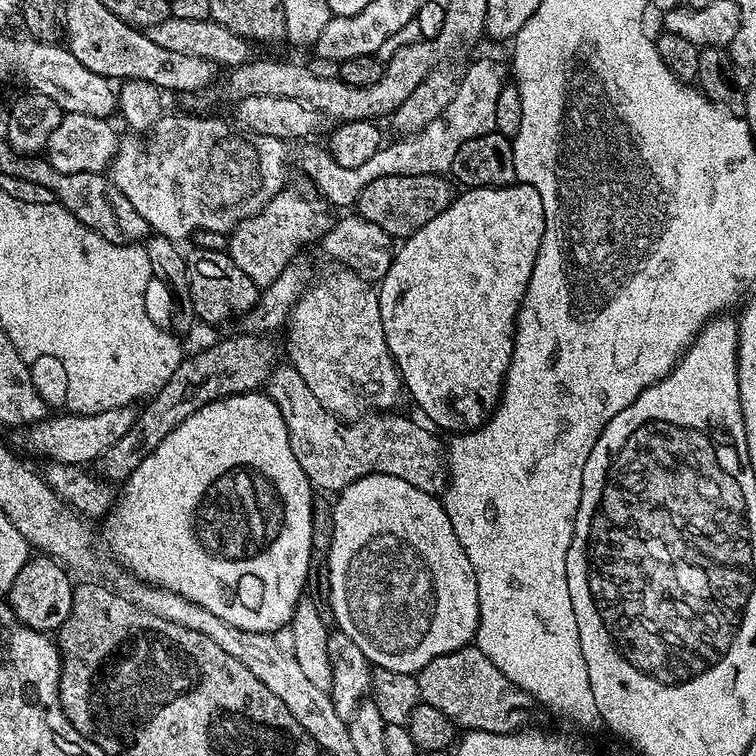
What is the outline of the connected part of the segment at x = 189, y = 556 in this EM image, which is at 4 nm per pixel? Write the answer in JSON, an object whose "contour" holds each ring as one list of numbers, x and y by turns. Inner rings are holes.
{"contour":[[263,391,243,392,237,396,227,396,221,400,202,406,186,422,179,424,154,451,145,458,142,466,128,475,123,481,124,493,119,493,114,507,106,517,108,533,104,540,116,560,124,568,133,572,137,581,155,584,157,588,165,588,198,606,208,610,222,622,230,622,230,626,238,626,238,630,254,630,255,632,279,633,279,628,287,629,292,622,296,605,300,603,306,592,308,567,311,562,311,516,314,503,314,489,306,478,302,466,298,466,298,458,294,458,294,450,290,446,290,434,286,422,282,418,282,410]]}

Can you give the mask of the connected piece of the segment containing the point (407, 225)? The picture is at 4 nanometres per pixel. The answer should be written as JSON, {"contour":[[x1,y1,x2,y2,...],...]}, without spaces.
{"contour":[[418,174,417,176,391,176,378,178,362,190,356,199,354,208,366,222,374,222,386,230,393,238,407,238,414,235,430,218,438,218,442,210,446,210,454,199,454,184,447,175]]}

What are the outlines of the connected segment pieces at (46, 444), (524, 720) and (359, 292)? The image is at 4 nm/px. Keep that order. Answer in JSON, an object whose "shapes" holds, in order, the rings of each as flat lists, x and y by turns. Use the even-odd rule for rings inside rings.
{"shapes":[[[126,407,89,416,56,414,27,429,28,444,38,455,49,456,47,459,51,463,88,466,91,460,99,461,106,454,106,450,110,450,110,446,114,446,114,442,118,442,122,434,132,428,137,418,137,413,132,411,131,407]],[[483,647,459,648,450,654,426,662,415,678,423,703,442,710,446,718,457,729,469,732,489,732,490,734,510,734,527,729,532,720,534,701,526,690,522,690,490,658,486,658]],[[347,266,337,267,337,272,328,272,320,281,309,283,308,288,292,307,286,333,292,349,288,356,291,367,302,374,302,382,310,386,310,394,322,402,326,411,344,422,355,422,369,414,384,414,400,400,402,381,392,355,388,353,386,338,382,330,380,298,373,285,354,274]]]}

